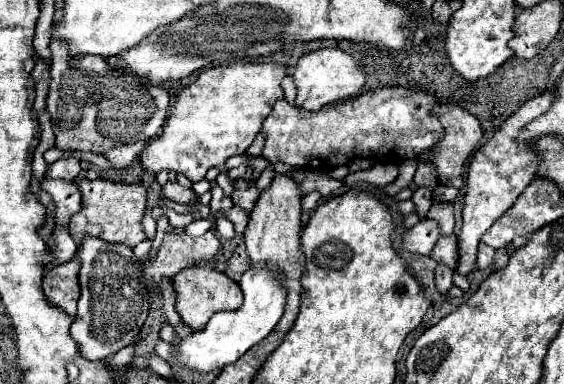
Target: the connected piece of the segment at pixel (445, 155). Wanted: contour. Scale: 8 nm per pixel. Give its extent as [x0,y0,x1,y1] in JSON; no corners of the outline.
[433,105,483,189]

